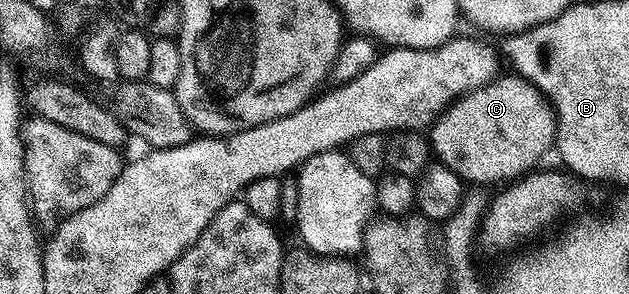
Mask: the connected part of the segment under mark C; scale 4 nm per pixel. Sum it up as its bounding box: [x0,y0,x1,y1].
[427,74,557,184]

